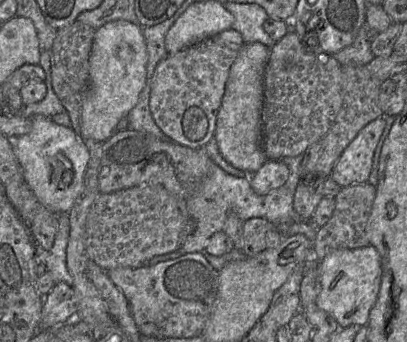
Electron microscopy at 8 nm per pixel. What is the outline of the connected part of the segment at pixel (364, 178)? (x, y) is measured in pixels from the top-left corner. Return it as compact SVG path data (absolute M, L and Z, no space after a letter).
M385 116L369 122L343 151L329 176L341 188L367 183L373 154L385 124Z

